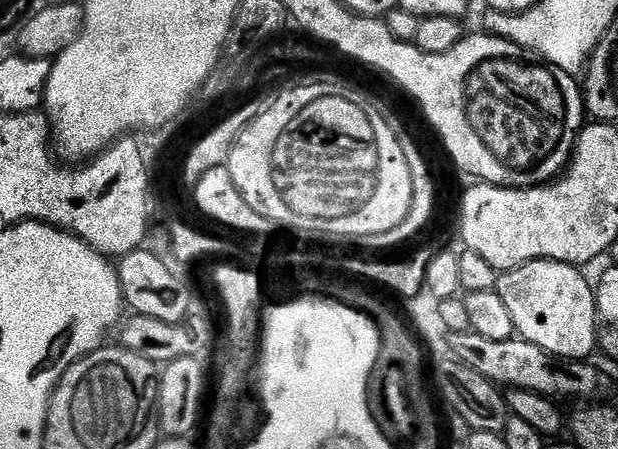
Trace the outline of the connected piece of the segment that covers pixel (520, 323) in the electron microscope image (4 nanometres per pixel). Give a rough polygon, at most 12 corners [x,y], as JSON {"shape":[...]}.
{"shape":[[533,260],[495,291],[520,339],[584,361],[597,297],[580,267]]}

